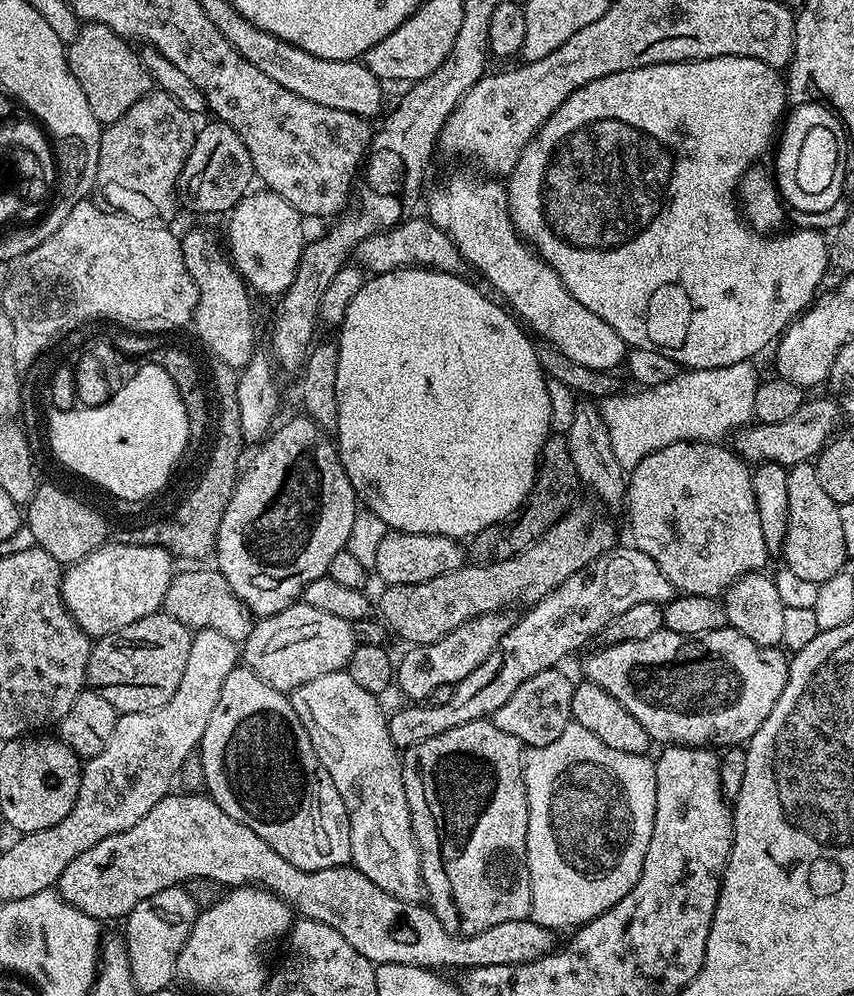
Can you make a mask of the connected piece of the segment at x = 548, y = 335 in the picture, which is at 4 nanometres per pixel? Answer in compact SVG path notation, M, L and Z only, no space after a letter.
M460 172L450 177L448 184L434 189L429 196L427 193L427 219L451 238L465 265L469 269L477 268L492 283L491 291L537 337L540 335L541 341L566 354L570 362L590 366L590 370L612 372L619 364L621 367L626 360L626 345L622 337L606 326L598 314L590 314L574 294L567 292L562 278L558 278L555 270L536 255L536 249L520 237L508 213L507 187L499 179L475 175Z

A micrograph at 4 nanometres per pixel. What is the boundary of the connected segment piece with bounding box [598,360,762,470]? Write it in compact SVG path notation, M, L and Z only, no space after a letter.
M743 360L742 362L734 362L734 366L718 366L717 368L693 368L691 370L681 371L680 375L673 378L670 382L662 382L662 386L654 386L653 388L640 388L636 392L621 391L614 396L605 396L599 401L598 407L602 414L602 422L606 422L606 430L610 434L610 450L614 452L614 458L618 458L618 462L624 469L631 470L634 466L638 466L638 462L642 462L642 458L646 458L650 454L654 454L654 450L662 450L666 446L674 446L674 442L686 442L694 440L697 442L720 442L725 438L731 437L740 431L753 419L752 411L754 410L754 394L758 390L758 386L762 382L762 376L756 373L755 363L752 360Z

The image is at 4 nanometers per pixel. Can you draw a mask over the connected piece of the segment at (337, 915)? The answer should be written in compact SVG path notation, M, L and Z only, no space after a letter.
M163 796L142 818L142 822L134 822L130 830L122 834L110 834L110 838L102 838L98 846L90 846L83 854L78 854L66 870L62 870L58 881L60 897L70 906L82 910L82 914L90 914L101 922L119 921L127 917L128 911L142 898L150 898L150 894L158 894L158 890L166 890L183 885L192 878L214 878L221 886L255 886L265 888L284 901L293 913L306 920L326 922L326 926L334 926L358 954L362 954L373 965L409 964L419 968L445 970L444 968L460 968L467 970L478 966L510 966L534 962L549 954L557 947L557 933L551 928L542 926L534 919L502 922L498 926L490 926L490 930L482 930L473 936L457 936L448 932L442 922L432 913L431 908L420 902L402 902L402 898L394 898L382 890L382 886L374 886L366 874L362 874L354 866L331 868L330 870L298 870L298 866L290 866L278 850L274 850L250 826L242 826L230 814L222 810L211 796Z

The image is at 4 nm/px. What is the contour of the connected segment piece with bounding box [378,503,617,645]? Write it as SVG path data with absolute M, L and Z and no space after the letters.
M595 503L579 504L569 508L568 513L554 527L517 556L491 562L468 562L463 568L450 574L438 574L438 578L430 578L430 582L387 585L380 596L380 604L378 600L378 612L381 612L379 615L383 623L393 633L396 631L402 639L408 640L409 645L429 644L438 642L438 638L450 634L450 630L458 630L458 626L479 616L512 610L515 604L537 604L539 600L546 598L546 594L550 594L550 590L562 586L562 582L566 582L570 574L578 574L578 570L582 570L587 564L593 564L601 554L617 543L616 528L607 516L609 513Z

